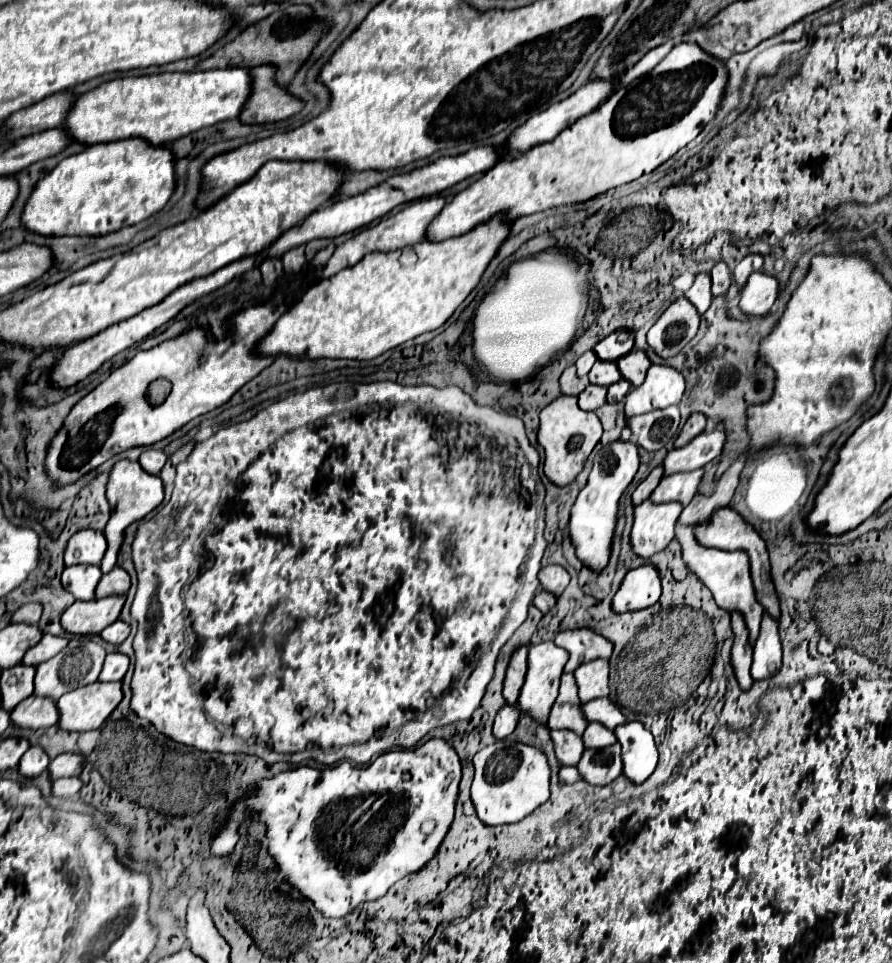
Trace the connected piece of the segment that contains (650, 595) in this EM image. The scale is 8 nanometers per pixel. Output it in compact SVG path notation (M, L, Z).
M643 564L627 572L613 598L615 612L631 612L653 606L661 596L661 580L655 564Z

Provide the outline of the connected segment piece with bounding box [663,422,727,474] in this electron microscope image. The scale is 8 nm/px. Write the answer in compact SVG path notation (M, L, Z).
M719 422L711 430L703 430L689 444L685 444L683 448L675 448L667 454L667 458L663 460L665 474L687 472L687 470L691 472L691 470L707 466L721 454L725 440L727 440L727 434L725 434L723 422Z

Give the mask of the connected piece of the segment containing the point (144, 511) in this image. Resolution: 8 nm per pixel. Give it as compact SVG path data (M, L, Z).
M119 460L111 474L109 474L109 482L107 482L107 500L109 500L109 506L111 506L111 518L103 530L103 536L107 540L107 552L99 564L101 572L107 574L111 572L111 568L115 566L117 562L117 554L119 554L119 548L123 544L123 536L125 536L125 530L129 524L137 522L137 520L143 520L151 510L155 510L161 502L163 502L163 482L159 480L159 476L151 476L147 474L139 462L131 462L131 460Z

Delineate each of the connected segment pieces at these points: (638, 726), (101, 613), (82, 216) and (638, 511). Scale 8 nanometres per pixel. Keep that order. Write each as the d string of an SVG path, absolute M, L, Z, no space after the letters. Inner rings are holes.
M627 722L615 728L623 746L623 774L633 784L643 784L657 766L657 746L651 732L641 722Z
M107 596L91 602L77 600L63 612L61 626L69 634L99 634L119 618L123 604L125 596Z
M141 138L87 146L83 152L61 160L31 190L21 212L21 224L27 232L39 236L105 236L119 228L133 226L159 212L173 194L173 154L165 146L151 146Z
M649 498L635 506L635 522L631 530L633 550L645 560L661 552L675 536L675 520L679 518L681 510L683 506L677 502L655 504Z

